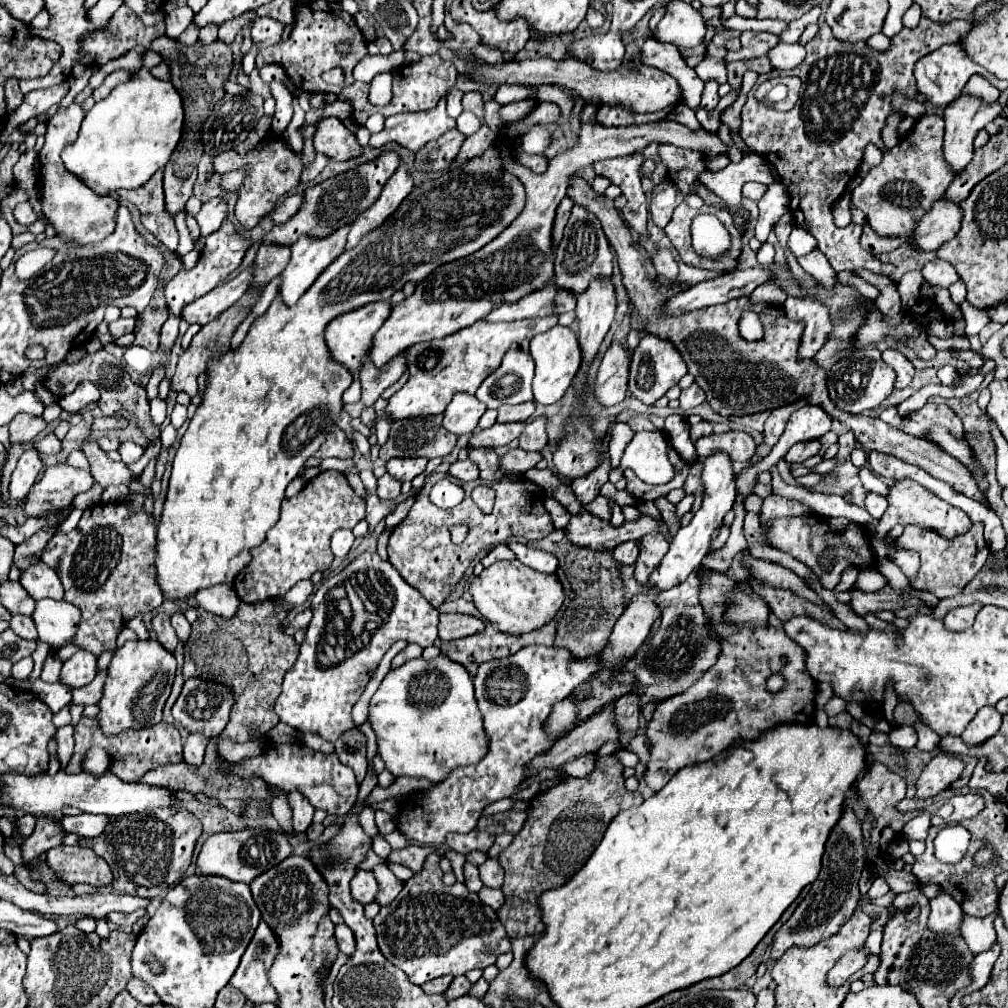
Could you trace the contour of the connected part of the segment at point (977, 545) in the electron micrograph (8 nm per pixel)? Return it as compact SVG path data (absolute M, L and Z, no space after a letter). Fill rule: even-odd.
M974 523L968 533L958 535L954 539L946 539L940 533L934 533L934 529L922 529L920 525L908 525L904 533L898 537L896 545L902 549L914 549L920 553L920 571L918 571L918 579L912 579L912 587L926 589L940 599L962 593L964 585L972 581L974 575L980 571L976 567L986 563L990 555L990 549L982 537L982 529L984 529L982 523Z

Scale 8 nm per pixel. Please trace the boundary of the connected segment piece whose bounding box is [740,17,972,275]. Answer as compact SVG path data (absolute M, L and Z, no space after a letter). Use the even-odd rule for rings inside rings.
M928 17L920 19L920 25L914 29L904 27L892 41L892 47L884 53L874 51L868 43L844 43L838 41L836 37L832 37L832 29L822 21L820 23L820 31L816 33L816 37L806 43L806 59L802 61L802 65L798 65L796 69L790 70L774 70L771 73L758 76L755 86L747 94L746 103L742 109L742 127L740 127L740 137L746 141L748 147L752 147L758 155L762 155L764 159L768 159L768 163L778 171L782 183L786 185L792 201L790 201L790 209L794 215L794 221L798 227L806 229L808 233L812 233L818 241L818 249L828 257L830 265L836 271L854 271L854 269L868 269L874 273L884 273L884 275L892 275L896 271L896 265L892 263L882 263L880 259L876 259L874 255L870 255L866 249L862 249L860 245L860 233L862 227L836 227L834 219L832 219L832 205L834 201L844 193L846 183L854 177L856 167L862 161L862 151L868 143L878 145L884 151L882 145L882 137L880 131L884 127L884 121L888 117L890 111L894 111L890 107L890 97L892 91L900 91L908 97L914 97L916 93L916 81L912 75L914 63L932 53L934 49L938 49L944 43L956 43L962 37L966 37L966 33L972 29L970 21L948 21L938 25L936 21L930 21ZM779 76L797 76L802 79L802 89L800 89L800 99L796 103L796 107L792 111L780 113L776 109L770 109L765 103L759 103L754 93L764 80L771 77Z

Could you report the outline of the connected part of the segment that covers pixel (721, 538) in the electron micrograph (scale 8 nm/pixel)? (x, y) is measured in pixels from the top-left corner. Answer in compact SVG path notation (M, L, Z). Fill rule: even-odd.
M730 509L730 513L726 513L726 517L724 517L724 521L722 521L722 529L720 529L718 536L712 539L708 553L715 552L725 545L728 535L730 535L730 525L732 525L732 521L734 521L734 509Z

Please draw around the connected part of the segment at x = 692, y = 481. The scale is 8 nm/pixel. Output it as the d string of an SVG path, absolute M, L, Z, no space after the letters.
M696 461L696 463L690 467L688 479L686 479L686 483L684 483L684 491L686 491L688 495L694 495L694 497L696 497L692 509L698 509L698 507L700 507L700 501L702 501L702 481L700 481L700 471L702 471L702 467L700 467L700 463Z

